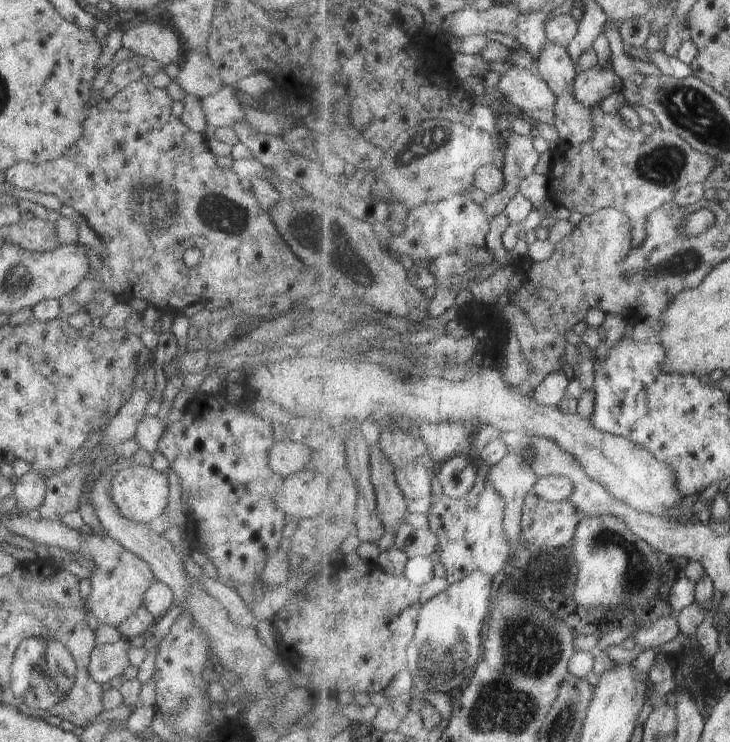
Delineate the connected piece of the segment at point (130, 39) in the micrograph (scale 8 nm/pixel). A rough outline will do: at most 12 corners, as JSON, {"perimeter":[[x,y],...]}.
{"perimeter":[[143,19],[122,46],[162,65],[183,59],[180,36]]}

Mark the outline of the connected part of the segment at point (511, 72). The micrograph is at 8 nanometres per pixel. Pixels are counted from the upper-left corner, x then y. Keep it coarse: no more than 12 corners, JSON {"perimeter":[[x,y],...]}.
{"perimeter":[[510,66],[498,85],[526,112],[553,115],[557,94],[535,70]]}

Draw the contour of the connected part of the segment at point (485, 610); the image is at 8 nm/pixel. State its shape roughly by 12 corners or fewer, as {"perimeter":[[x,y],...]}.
{"perimeter":[[486,570],[425,604],[407,649],[422,694],[464,690],[482,658]]}

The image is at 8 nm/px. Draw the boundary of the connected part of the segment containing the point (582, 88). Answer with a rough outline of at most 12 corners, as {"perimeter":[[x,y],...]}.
{"perimeter":[[613,63],[578,75],[576,100],[594,108],[620,92]]}

